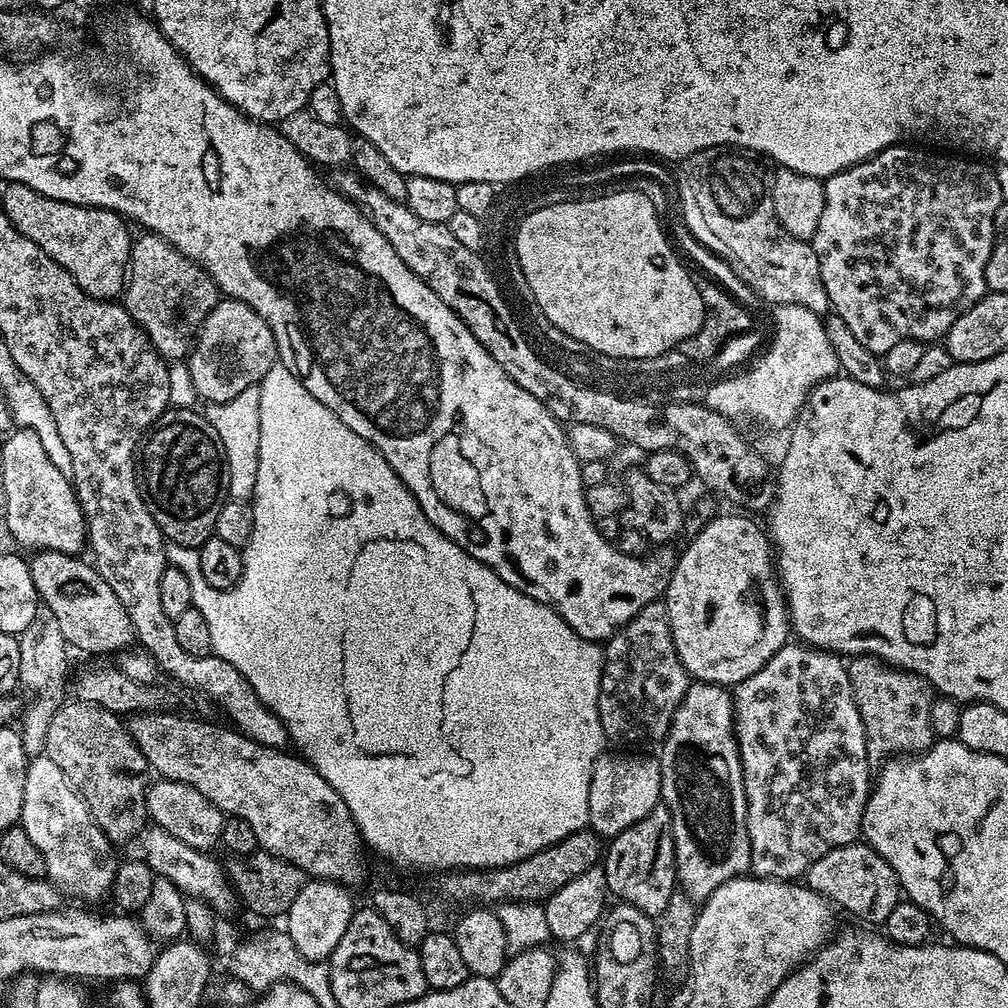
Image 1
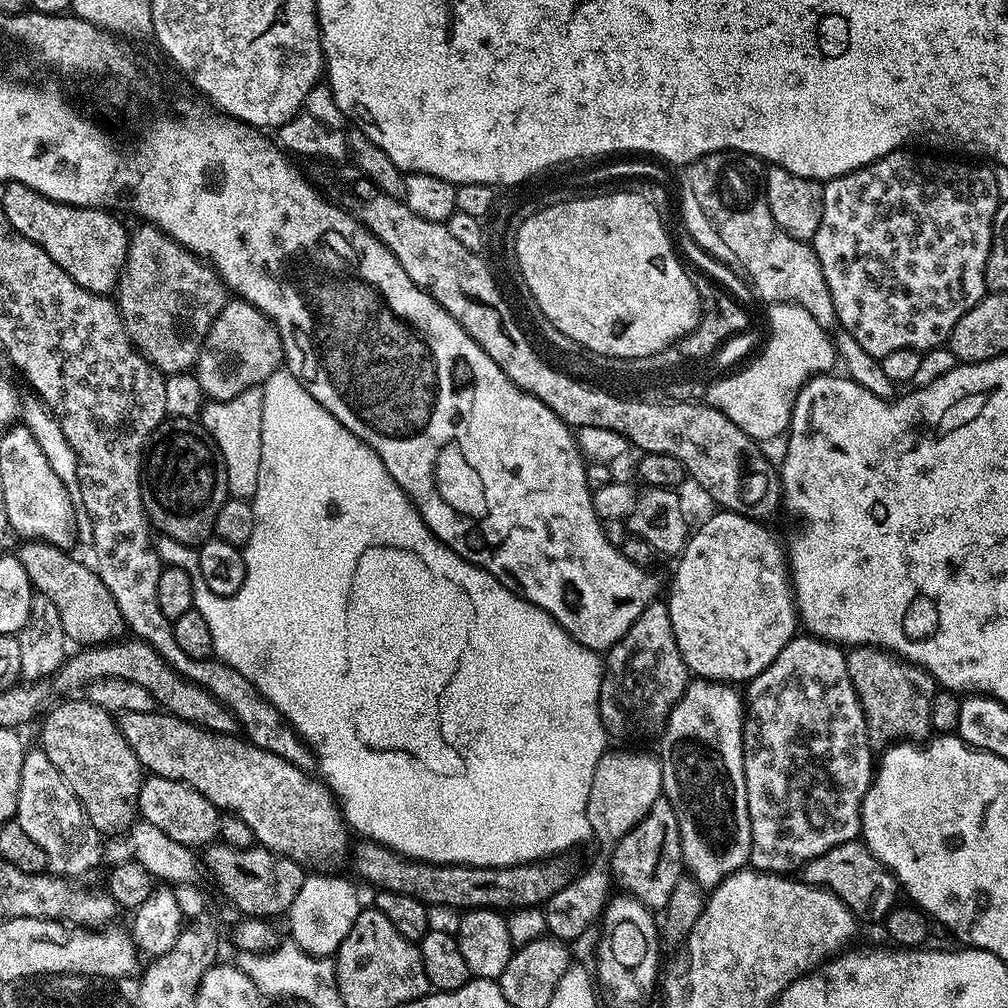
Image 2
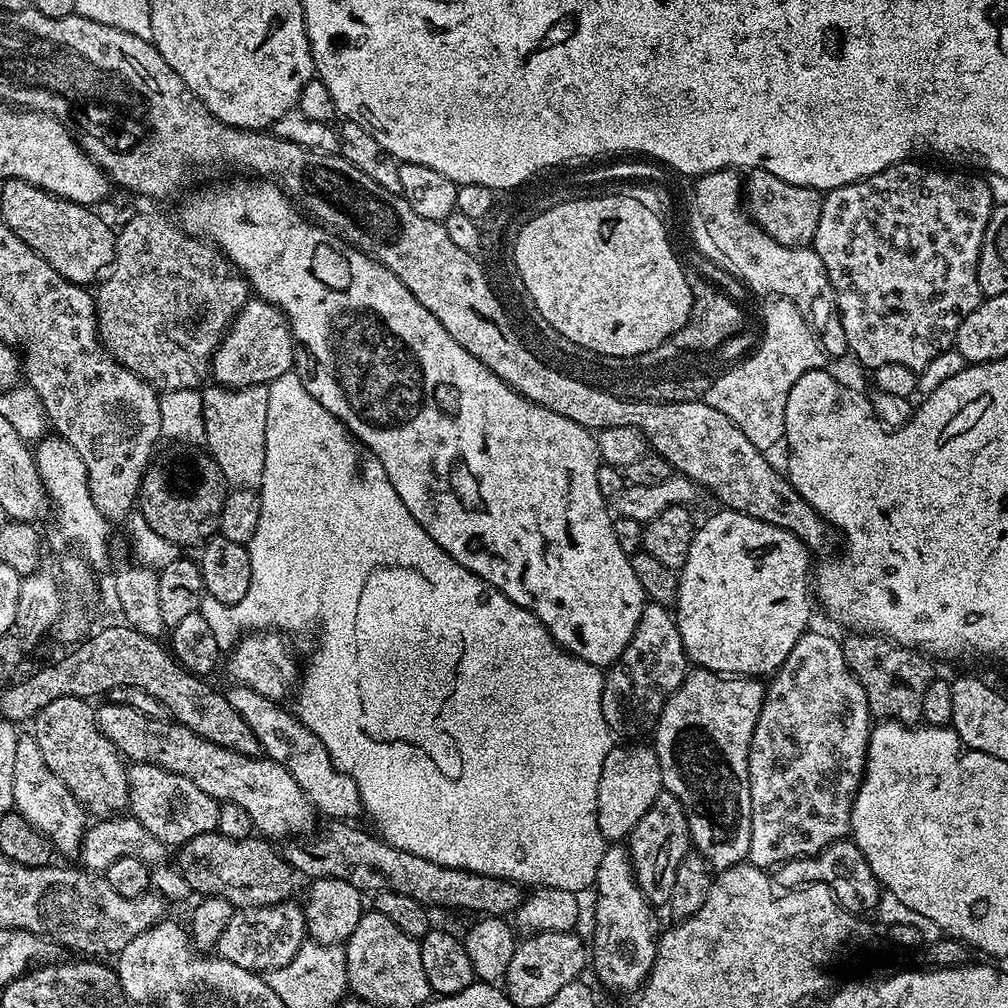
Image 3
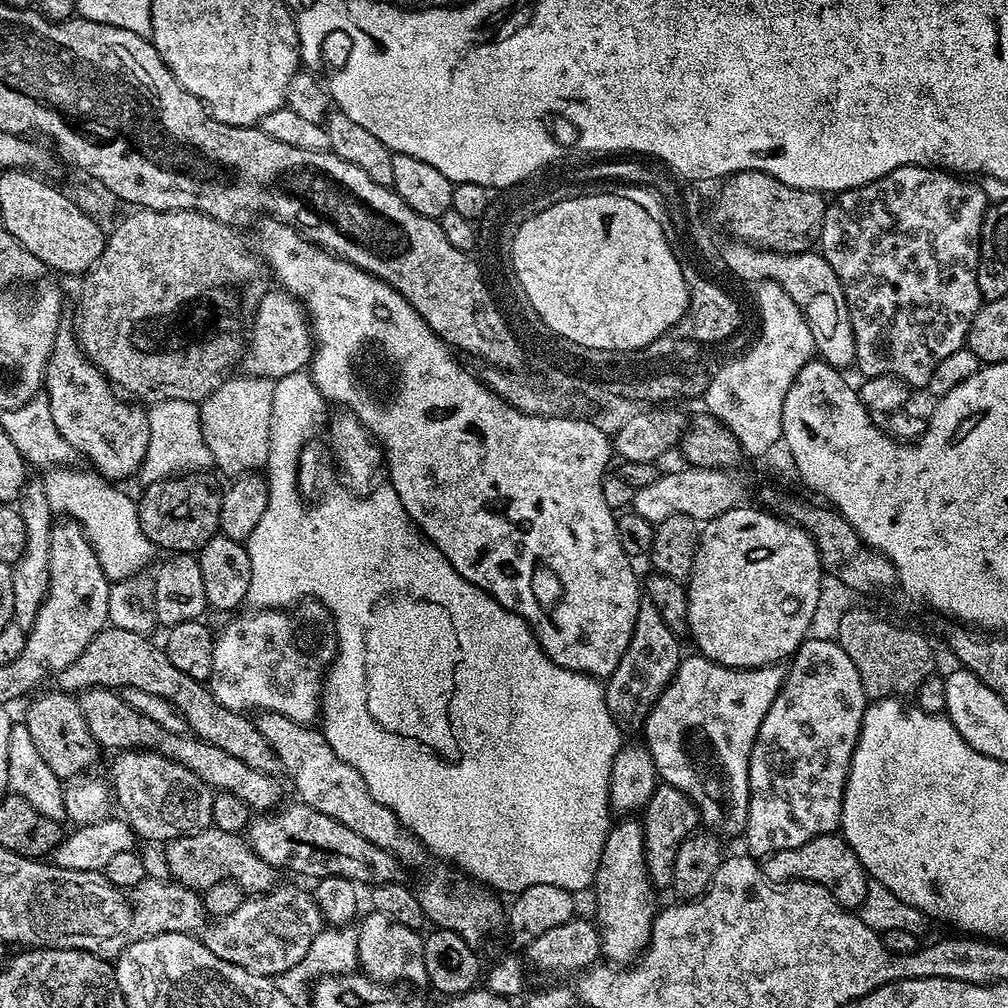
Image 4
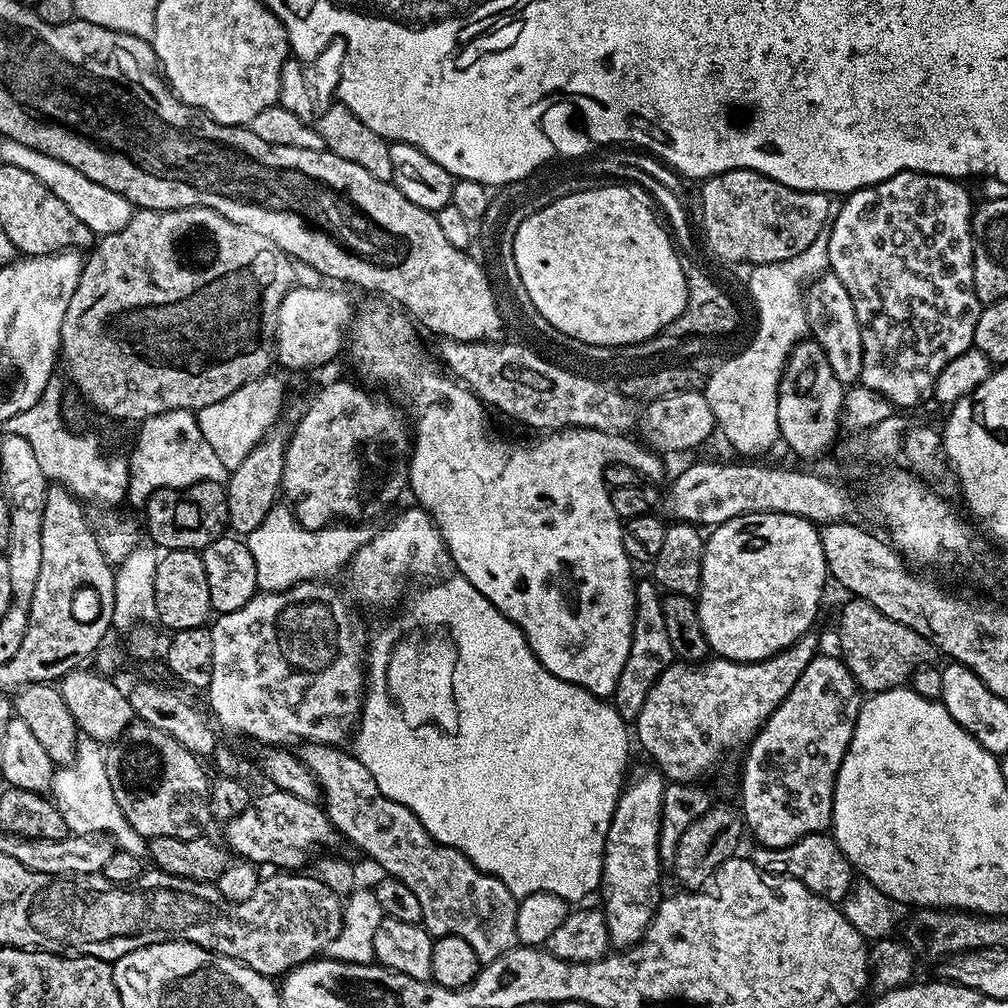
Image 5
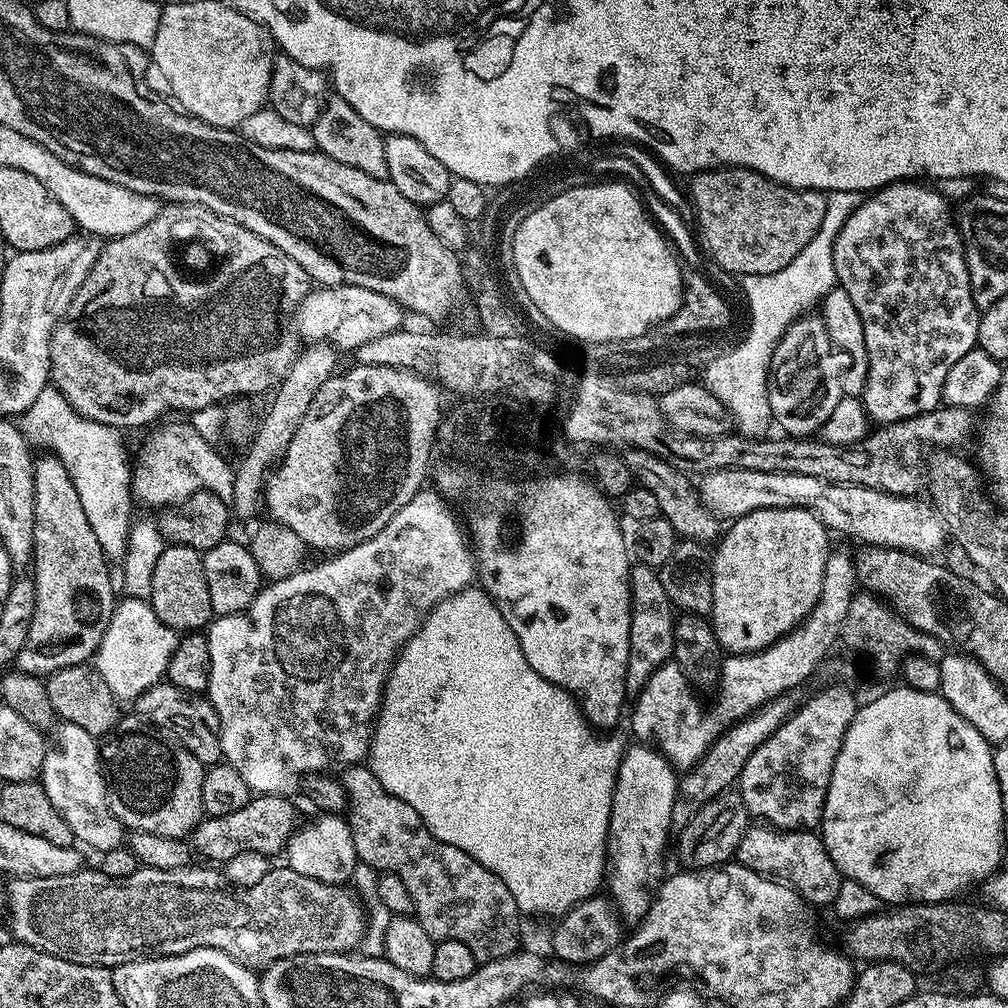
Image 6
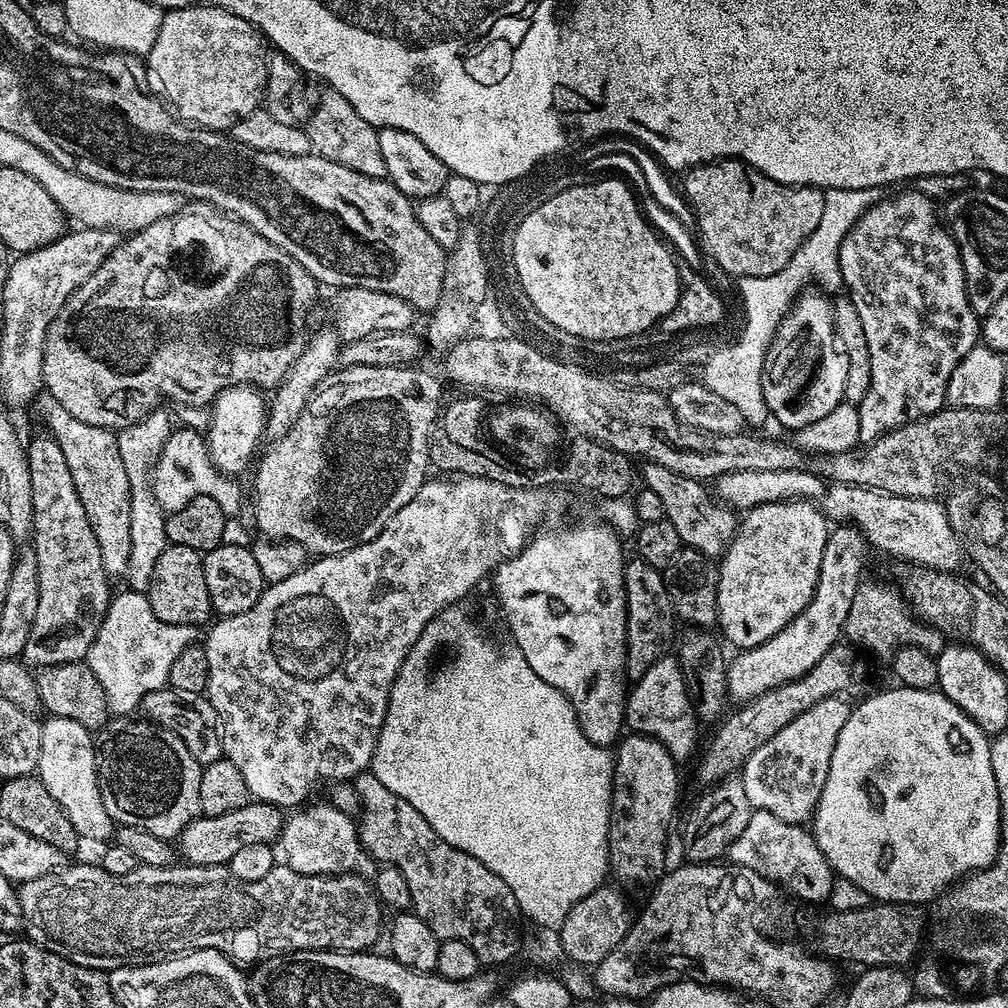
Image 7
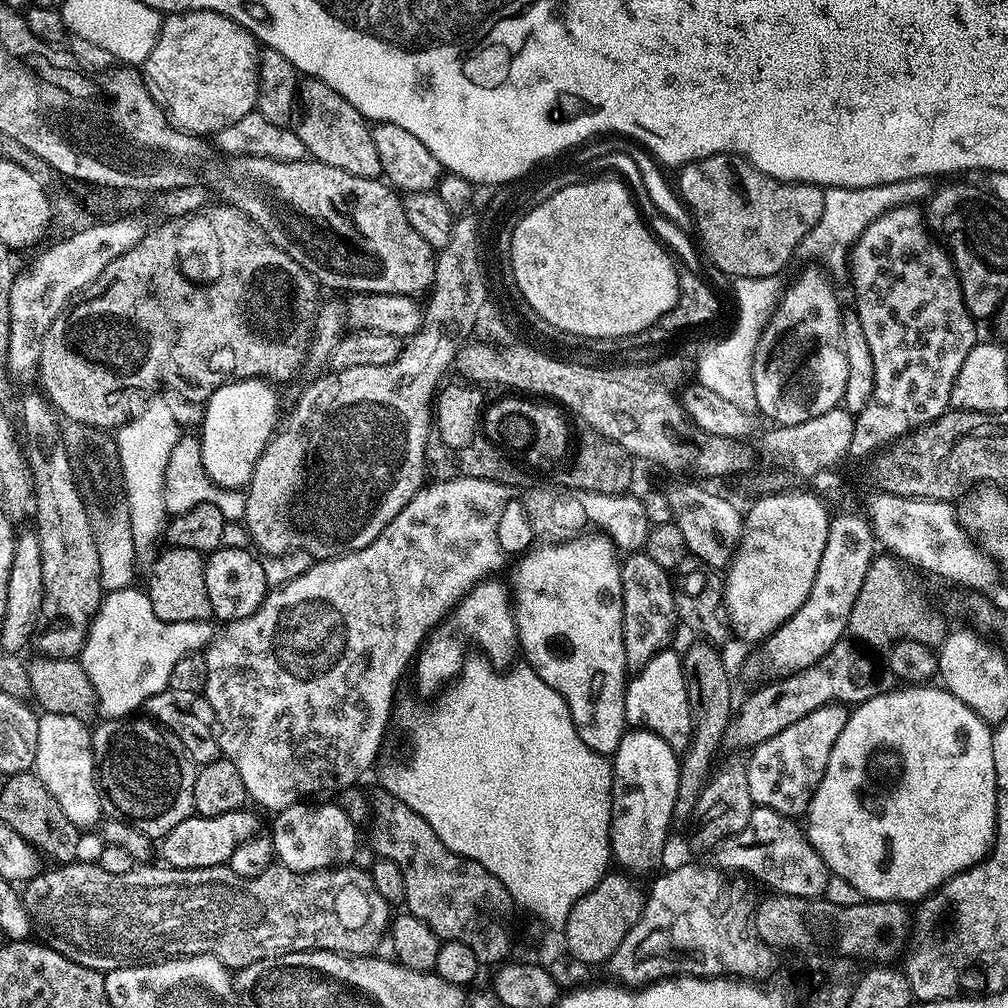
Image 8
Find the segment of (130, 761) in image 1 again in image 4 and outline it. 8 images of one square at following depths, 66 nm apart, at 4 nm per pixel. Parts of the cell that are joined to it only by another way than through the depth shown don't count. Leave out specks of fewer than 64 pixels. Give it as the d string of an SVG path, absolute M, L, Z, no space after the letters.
M51 691L31 704L24 717L24 723L46 766L61 780L72 780L82 775L80 773L93 764L98 745L89 734L79 701L69 693Z

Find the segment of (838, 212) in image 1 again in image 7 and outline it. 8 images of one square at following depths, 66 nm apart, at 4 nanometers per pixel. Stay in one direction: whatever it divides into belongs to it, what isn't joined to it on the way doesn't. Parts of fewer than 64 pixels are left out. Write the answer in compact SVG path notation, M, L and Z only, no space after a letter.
M912 190L912 192L900 192L897 196L889 198L882 198L879 202L870 209L869 212L863 212L859 220L850 231L846 234L846 238L840 244L840 273L844 279L843 287L846 289L846 295L848 299L854 302L854 310L858 310L858 318L862 318L862 331L866 334L866 350L870 350L870 386L866 390L864 400L858 406L860 409L860 444L872 444L884 435L886 432L892 432L895 428L901 428L903 424L910 424L914 420L923 420L926 416L932 416L935 412L940 411L946 404L946 386L950 382L950 374L954 374L954 366L958 366L958 362L962 362L962 358L966 358L966 354L970 354L970 350L976 347L978 341L981 339L980 326L982 323L981 317L977 316L976 311L970 306L970 298L966 294L966 282L964 281L964 271L962 270L962 258L960 257L960 251L956 245L956 239L952 236L952 233L948 231L947 227L942 223L941 217L938 215L938 208L932 205L934 202L932 196L923 196L918 190Z

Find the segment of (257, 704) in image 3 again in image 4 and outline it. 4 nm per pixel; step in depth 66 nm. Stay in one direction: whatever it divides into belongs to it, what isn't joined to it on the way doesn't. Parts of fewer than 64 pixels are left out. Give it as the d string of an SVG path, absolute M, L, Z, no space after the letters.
M260 712L255 717L255 721L258 730L262 730L266 742L270 742L270 746L278 754L283 773L287 773L289 778L292 779L292 784L296 787L297 794L300 795L297 796L299 803L326 814L326 818L334 818L334 822L342 822L342 826L350 826L350 830L354 830L354 834L362 834L362 838L367 838L369 842L374 842L374 846L382 846L382 850L393 852L405 869L420 868L421 874L424 875L424 881L418 886L415 885L414 891L418 902L422 902L424 919L429 925L442 930L454 930L462 938L466 938L468 944L473 946L480 946L480 943L491 932L496 932L499 928L503 929L505 927L506 908L504 904L503 906L500 905L499 899L501 897L492 888L471 878L452 880L453 869L447 863L432 862L436 864L428 864L430 853L425 848L424 843L413 832L409 832L408 829L400 825L400 820L394 814L394 810L383 808L374 799L366 786L364 775L358 774L357 768L342 762L342 758L338 758L338 754L334 754L330 742L326 742L324 733L319 727L299 724L290 718L286 718L284 714L278 714L277 712Z

